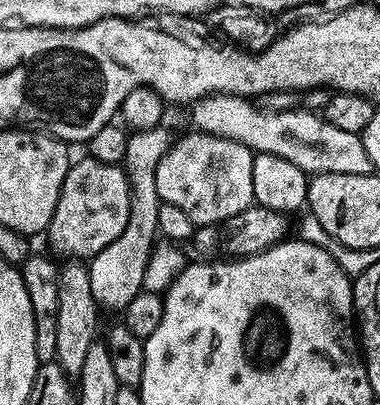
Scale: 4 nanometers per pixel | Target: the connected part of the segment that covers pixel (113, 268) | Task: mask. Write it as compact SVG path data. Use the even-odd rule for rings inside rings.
M160 125L144 131L131 131L127 136L127 148L121 166L127 172L131 190L129 221L125 221L121 237L117 237L117 241L111 242L110 245L105 245L105 249L101 249L101 253L97 253L86 264L93 297L104 312L126 312L129 301L133 301L133 297L137 297L143 290L151 248L156 246L159 235L157 213L161 200L157 193L157 165L173 142L173 135L165 128L166 126Z

